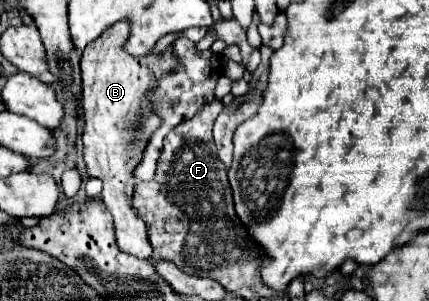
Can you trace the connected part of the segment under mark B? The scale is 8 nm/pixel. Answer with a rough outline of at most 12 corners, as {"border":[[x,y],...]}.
{"border":[[116,22],[82,54],[88,178],[120,252],[148,260],[132,208],[138,164],[160,126],[146,98],[178,60],[130,56]]}

